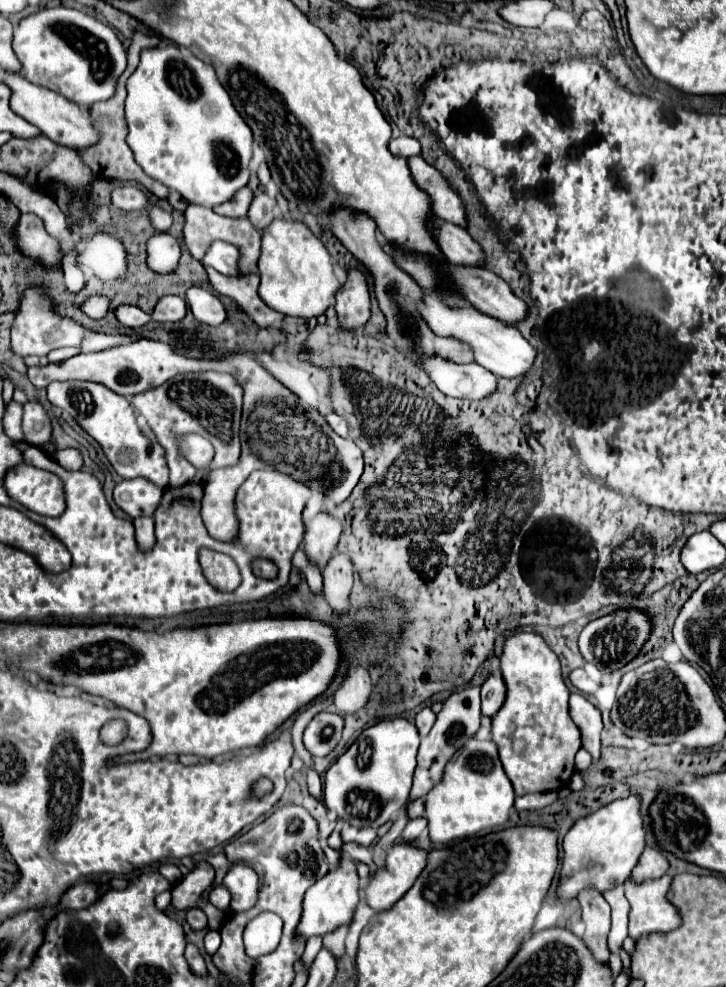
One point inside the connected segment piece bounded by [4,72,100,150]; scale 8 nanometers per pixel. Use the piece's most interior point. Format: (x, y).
(63, 121)

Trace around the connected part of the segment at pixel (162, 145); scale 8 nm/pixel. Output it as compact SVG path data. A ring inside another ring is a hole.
M160 44L156 48L148 48L140 54L140 64L134 70L134 74L128 78L128 98L126 98L126 120L128 120L128 146L134 152L136 162L142 166L142 170L152 176L154 180L166 184L170 190L176 190L182 198L186 198L190 204L202 204L206 208L214 208L218 204L224 204L228 198L232 198L240 188L244 188L248 184L250 178L250 158L252 158L252 130L248 128L248 124L242 120L242 116L236 112L228 92L224 90L224 86L218 82L218 76L214 72L214 68L210 68L208 64L204 64L202 60L198 60L192 52L188 52L188 48L184 46L176 46L176 44Z

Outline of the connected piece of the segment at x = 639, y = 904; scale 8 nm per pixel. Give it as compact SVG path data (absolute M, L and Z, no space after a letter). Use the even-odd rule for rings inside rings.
M664 874L660 878L644 880L640 884L636 884L632 878L624 882L626 898L630 902L628 932L634 940L656 930L666 932L680 926L678 910L666 900L670 880L672 876Z

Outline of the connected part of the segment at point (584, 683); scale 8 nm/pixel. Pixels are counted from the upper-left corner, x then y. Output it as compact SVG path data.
M576 668L576 670L572 670L568 678L570 678L572 686L578 688L582 694L594 694L594 692L598 690L598 684L592 682L592 680L586 676L584 668Z

